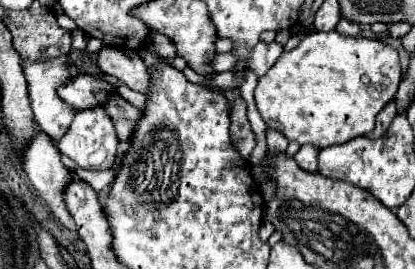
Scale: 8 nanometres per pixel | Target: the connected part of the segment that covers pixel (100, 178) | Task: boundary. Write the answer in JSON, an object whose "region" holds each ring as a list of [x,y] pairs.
{"region":[[[60,154],[62,156],[62,164],[72,172],[74,170],[74,174],[80,178],[80,180],[84,180],[84,182],[88,182],[96,192],[100,192],[102,188],[108,188],[108,184],[116,178],[116,172],[114,170],[104,170],[104,172],[88,172],[88,170],[82,170],[78,164],[74,164],[70,158],[66,158],[64,154]]]}

